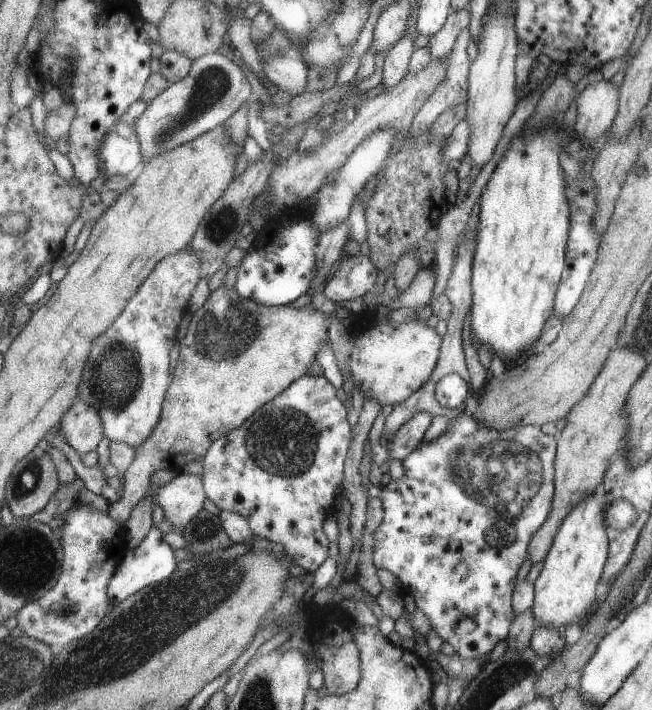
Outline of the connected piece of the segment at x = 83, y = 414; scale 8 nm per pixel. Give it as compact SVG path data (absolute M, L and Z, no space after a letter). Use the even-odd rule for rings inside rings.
M80 399L76 400L70 412L66 412L66 420L62 420L59 430L80 458L96 451L104 437L98 412L83 404Z

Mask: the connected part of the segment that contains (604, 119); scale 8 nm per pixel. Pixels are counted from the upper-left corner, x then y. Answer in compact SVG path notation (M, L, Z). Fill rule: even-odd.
M612 80L588 84L577 96L578 115L572 128L582 136L581 143L591 144L606 135L620 110L620 88Z

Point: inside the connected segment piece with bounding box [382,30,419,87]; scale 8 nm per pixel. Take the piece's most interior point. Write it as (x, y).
(396, 65)

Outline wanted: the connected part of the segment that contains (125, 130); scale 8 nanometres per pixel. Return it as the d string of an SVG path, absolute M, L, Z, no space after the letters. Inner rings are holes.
M139 99L105 137L98 150L103 174L126 175L141 166L143 155L135 125L148 106L148 102Z

